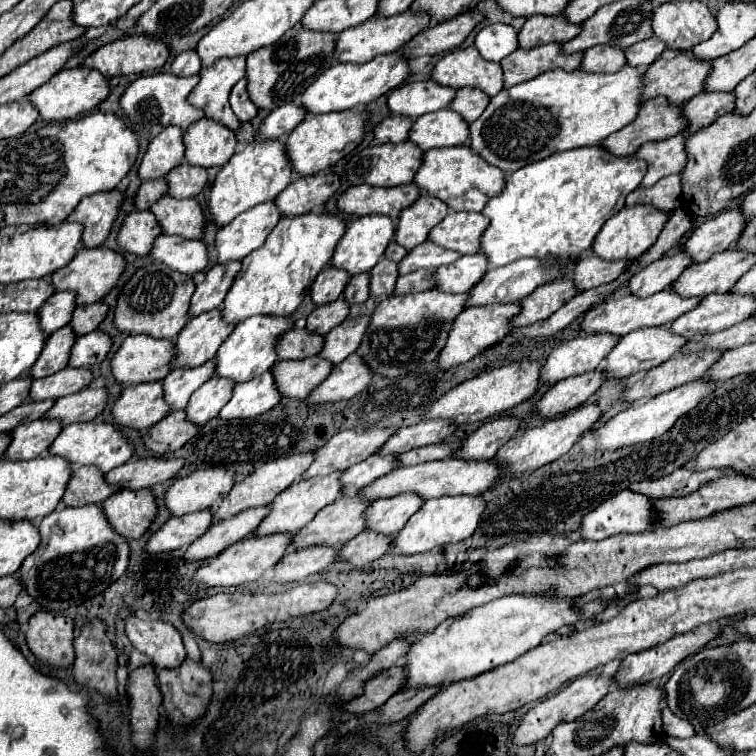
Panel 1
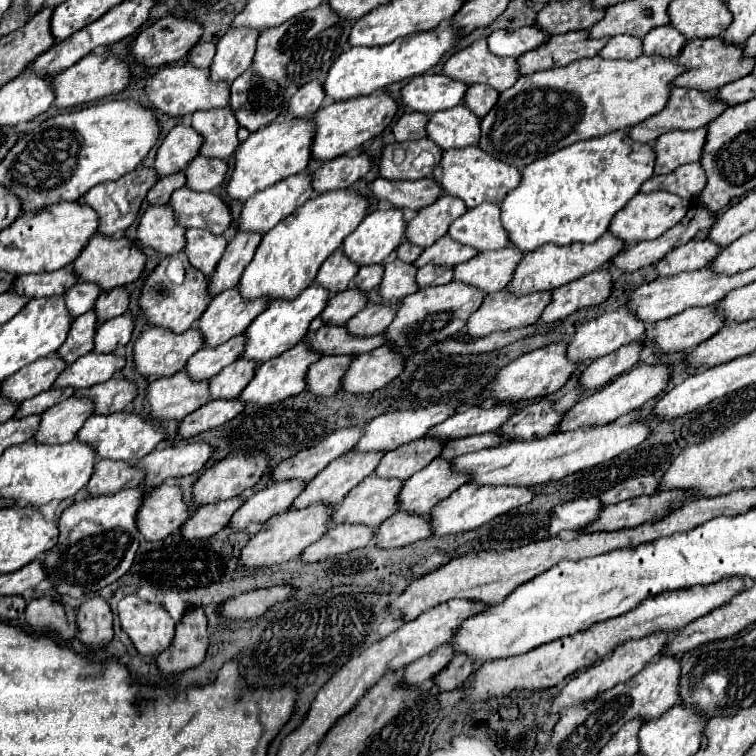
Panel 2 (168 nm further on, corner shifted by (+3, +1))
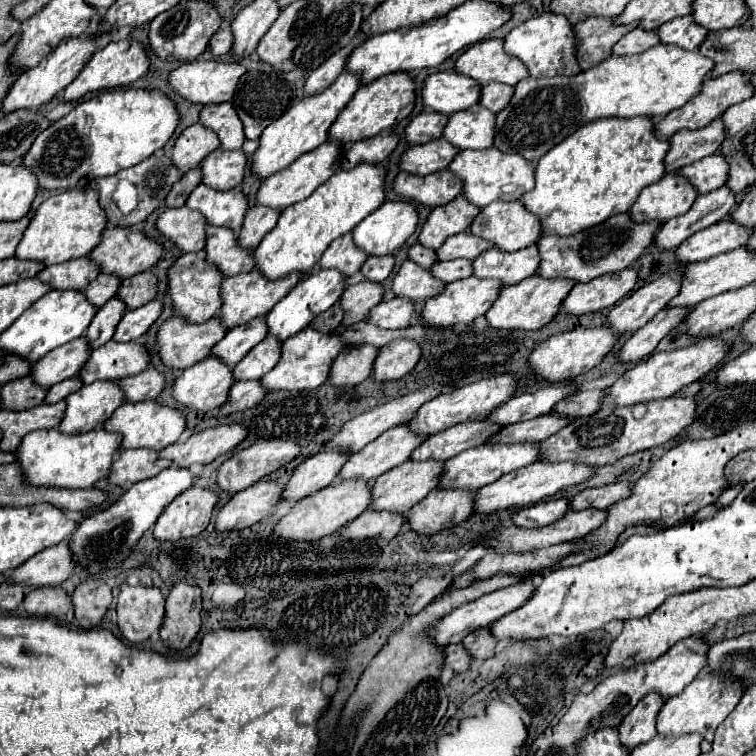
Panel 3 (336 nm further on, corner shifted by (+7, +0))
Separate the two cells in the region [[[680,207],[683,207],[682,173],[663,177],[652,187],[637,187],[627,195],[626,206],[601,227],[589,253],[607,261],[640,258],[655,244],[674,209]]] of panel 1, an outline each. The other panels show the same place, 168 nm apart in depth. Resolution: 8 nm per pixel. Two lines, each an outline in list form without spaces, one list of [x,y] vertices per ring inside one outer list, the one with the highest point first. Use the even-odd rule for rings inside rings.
[[[682,173],[668,175],[652,187],[639,186],[626,197],[626,206],[649,205],[662,211],[674,211],[682,204]]]
[[[649,205],[625,206],[601,227],[589,253],[607,261],[638,259],[655,244],[671,215],[672,211],[662,211]]]

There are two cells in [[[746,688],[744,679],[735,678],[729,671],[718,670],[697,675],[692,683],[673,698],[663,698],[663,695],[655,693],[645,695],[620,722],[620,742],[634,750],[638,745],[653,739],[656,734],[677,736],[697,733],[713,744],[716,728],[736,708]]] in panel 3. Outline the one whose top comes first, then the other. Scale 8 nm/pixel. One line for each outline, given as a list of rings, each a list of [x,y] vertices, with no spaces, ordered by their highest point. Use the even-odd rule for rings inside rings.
[[[709,671],[709,673],[697,675],[682,692],[674,695],[673,698],[667,698],[655,720],[657,734],[677,736],[697,733],[713,744],[716,728],[736,708],[746,688],[745,680],[735,678],[729,671]]]
[[[651,693],[645,695],[645,698],[634,706],[629,715],[626,715],[619,726],[620,742],[625,747],[634,750],[638,745],[653,739],[657,734],[655,720],[666,700],[667,698],[663,698],[663,695],[660,694]]]

